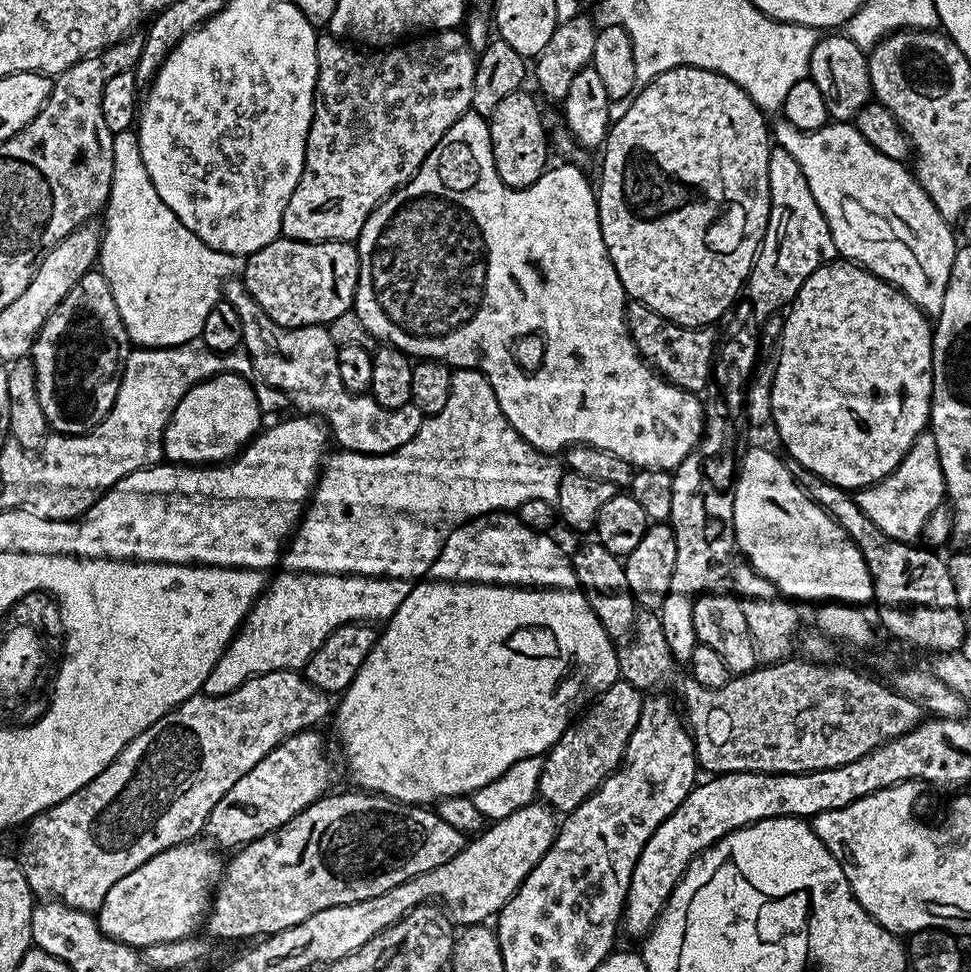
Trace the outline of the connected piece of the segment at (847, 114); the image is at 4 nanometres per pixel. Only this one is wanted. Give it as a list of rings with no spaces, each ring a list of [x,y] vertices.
[[[847,34],[821,35],[820,41],[814,46],[814,54],[810,54],[808,74],[814,86],[822,90],[826,110],[833,121],[855,121],[857,114],[873,99],[865,49],[856,45]]]

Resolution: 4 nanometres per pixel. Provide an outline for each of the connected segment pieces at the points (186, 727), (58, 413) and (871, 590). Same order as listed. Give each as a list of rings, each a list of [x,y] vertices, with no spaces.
[[[279,670],[263,672],[261,676],[252,676],[230,694],[222,694],[221,696],[197,694],[190,697],[186,702],[182,702],[180,707],[172,712],[167,712],[162,718],[158,718],[158,722],[154,722],[154,726],[150,726],[142,734],[138,734],[138,738],[134,738],[127,744],[114,758],[114,762],[110,762],[110,766],[106,766],[106,770],[102,770],[102,774],[98,774],[98,778],[94,778],[86,786],[82,786],[82,790],[70,794],[70,798],[58,802],[45,812],[39,812],[34,819],[28,821],[23,829],[23,832],[25,831],[24,837],[20,840],[20,853],[18,853],[20,869],[22,874],[26,874],[26,882],[32,887],[32,891],[37,897],[59,898],[72,908],[93,914],[99,913],[110,886],[114,886],[114,882],[118,882],[118,878],[126,878],[126,874],[138,870],[138,866],[142,866],[142,862],[154,858],[159,852],[164,852],[168,848],[174,847],[175,844],[187,844],[195,841],[204,831],[204,823],[208,820],[210,810],[214,810],[214,806],[218,806],[218,798],[222,798],[222,794],[226,794],[226,790],[230,790],[230,786],[234,786],[234,782],[238,782],[238,778],[242,778],[242,774],[254,770],[254,766],[258,766],[258,762],[262,762],[262,758],[266,758],[266,754],[270,754],[270,750],[274,750],[284,740],[289,740],[298,732],[311,729],[316,726],[319,720],[324,720],[327,716],[329,719],[330,704],[328,708],[328,700],[330,700],[329,693],[317,690],[310,681],[304,679],[299,671],[279,672]]]
[[[93,270],[78,278],[74,290],[46,318],[30,353],[38,382],[38,402],[53,433],[81,436],[106,418],[118,394],[126,355],[124,344],[128,343],[128,331],[104,275]]]
[[[752,448],[743,453],[740,471],[736,473],[734,498],[734,530],[741,556],[762,578],[776,587],[777,593],[793,601],[839,602],[864,606],[876,595],[872,575],[858,546],[838,526],[836,519],[808,497],[790,474],[787,463],[768,448]]]

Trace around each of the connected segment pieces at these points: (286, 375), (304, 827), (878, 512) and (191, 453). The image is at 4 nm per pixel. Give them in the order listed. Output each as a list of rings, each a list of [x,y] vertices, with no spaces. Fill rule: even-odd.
[[[233,278],[227,281],[222,293],[223,299],[238,310],[238,318],[242,318],[242,330],[244,331],[243,351],[252,359],[252,371],[263,383],[282,390],[288,396],[289,405],[297,413],[307,414],[313,418],[319,418],[326,425],[331,439],[336,440],[341,449],[346,452],[365,452],[368,456],[381,456],[387,452],[398,450],[418,434],[418,430],[425,420],[422,410],[418,406],[407,404],[397,408],[378,406],[378,402],[370,394],[363,392],[348,392],[342,386],[342,377],[338,374],[338,358],[336,357],[337,341],[332,341],[332,336],[327,327],[315,328],[283,328],[278,326],[264,313],[262,306],[254,302],[244,286],[243,279]]]
[[[363,790],[351,791],[340,792],[337,796],[321,796],[278,830],[251,840],[231,853],[232,861],[223,865],[220,882],[216,885],[212,906],[206,917],[209,937],[251,941],[253,938],[273,936],[290,926],[298,926],[298,922],[306,922],[306,918],[318,914],[318,910],[378,898],[378,894],[386,894],[386,890],[394,890],[394,886],[418,874],[426,874],[442,866],[442,862],[450,862],[454,854],[464,849],[465,833],[442,822],[435,811],[424,806],[402,804],[389,796],[369,794]]]
[[[931,431],[921,432],[912,443],[912,448],[890,475],[882,478],[870,488],[861,488],[855,493],[858,506],[882,534],[901,540],[903,544],[919,541],[924,534],[927,519],[946,500],[942,462],[938,458],[938,442],[934,442]]]
[[[231,370],[198,382],[178,402],[164,431],[164,460],[189,466],[211,466],[237,456],[261,431],[262,413],[253,381]]]

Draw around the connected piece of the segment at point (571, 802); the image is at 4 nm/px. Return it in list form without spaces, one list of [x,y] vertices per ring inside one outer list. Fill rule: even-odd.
[[[617,678],[599,693],[596,705],[581,718],[564,729],[560,741],[549,748],[543,757],[538,796],[549,808],[560,814],[573,812],[580,803],[599,788],[600,783],[620,767],[626,742],[638,726],[640,711],[645,702],[641,689]]]

